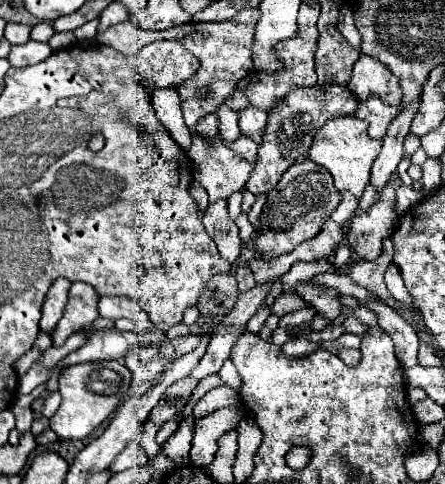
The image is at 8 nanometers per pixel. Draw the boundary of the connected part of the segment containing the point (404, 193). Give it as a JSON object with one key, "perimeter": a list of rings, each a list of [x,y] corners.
{"perimeter":[[[396,185],[396,211],[398,211],[398,215],[402,215],[410,205],[418,203],[422,197],[424,195],[420,191],[414,191],[404,185]]]}

